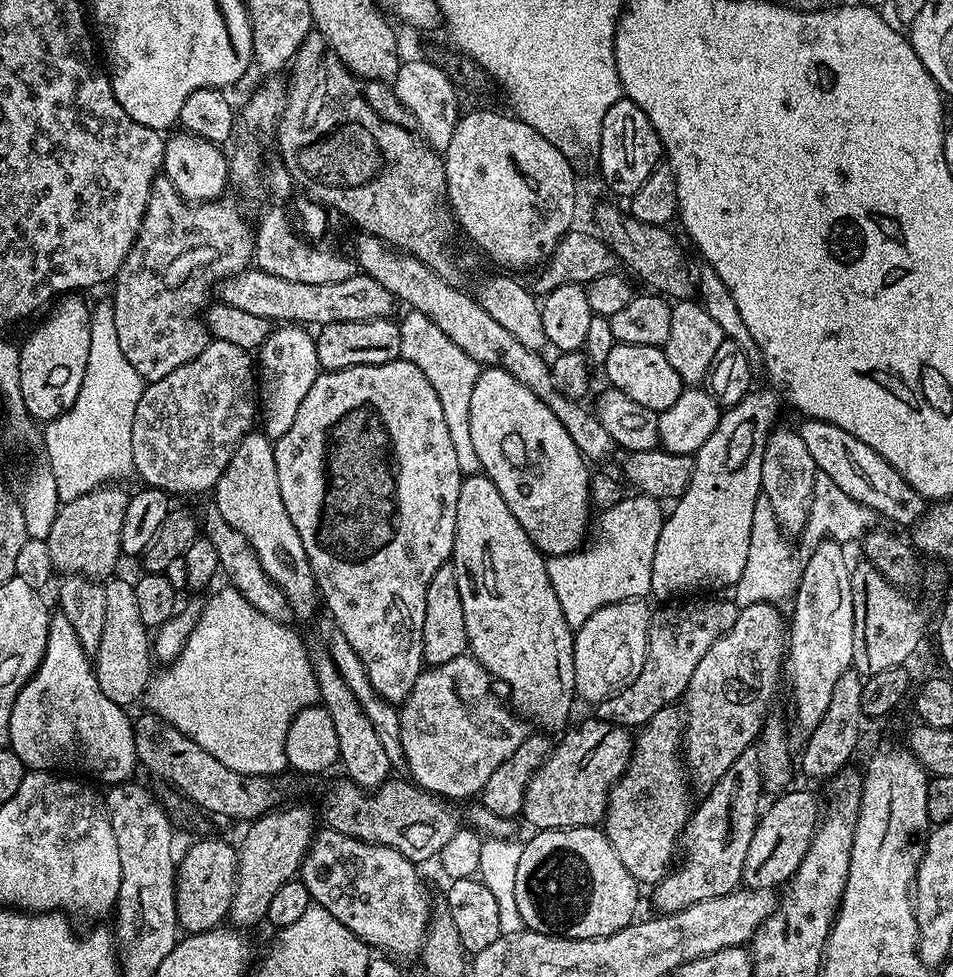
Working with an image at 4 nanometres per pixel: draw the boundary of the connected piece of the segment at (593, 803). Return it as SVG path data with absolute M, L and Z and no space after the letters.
M589 718L577 728L569 727L563 736L564 741L553 747L526 786L522 816L536 830L599 825L604 819L610 790L632 757L634 740L629 729L605 720Z

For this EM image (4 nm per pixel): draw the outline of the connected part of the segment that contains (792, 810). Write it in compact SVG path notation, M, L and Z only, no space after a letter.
M785 791L769 809L761 813L750 847L743 862L743 885L750 890L774 890L785 885L795 874L819 827L822 804L810 792Z

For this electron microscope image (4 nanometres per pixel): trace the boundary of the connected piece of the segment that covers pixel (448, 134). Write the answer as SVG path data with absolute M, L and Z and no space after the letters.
M405 59L394 81L396 97L402 102L402 106L406 106L406 110L410 110L417 128L424 135L425 142L441 154L446 152L450 138L454 137L456 123L462 115L460 100L456 97L457 85L453 77L449 76L438 65L431 64L428 60Z

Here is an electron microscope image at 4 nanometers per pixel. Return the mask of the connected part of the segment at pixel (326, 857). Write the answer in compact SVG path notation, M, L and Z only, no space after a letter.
M324 826L312 837L312 844L308 847L303 864L300 865L298 876L304 882L311 899L330 910L330 914L350 929L363 944L367 944L369 949L376 951L377 948L380 951L377 953L387 954L397 961L415 961L424 949L428 918L432 909L432 902L428 900L428 894L416 868L417 865L413 861L390 847L367 843Z

